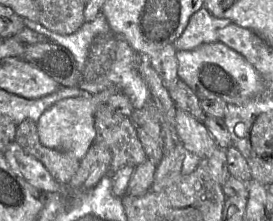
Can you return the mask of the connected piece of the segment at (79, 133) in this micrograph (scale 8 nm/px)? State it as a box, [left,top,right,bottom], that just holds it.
[37,89,118,161]

